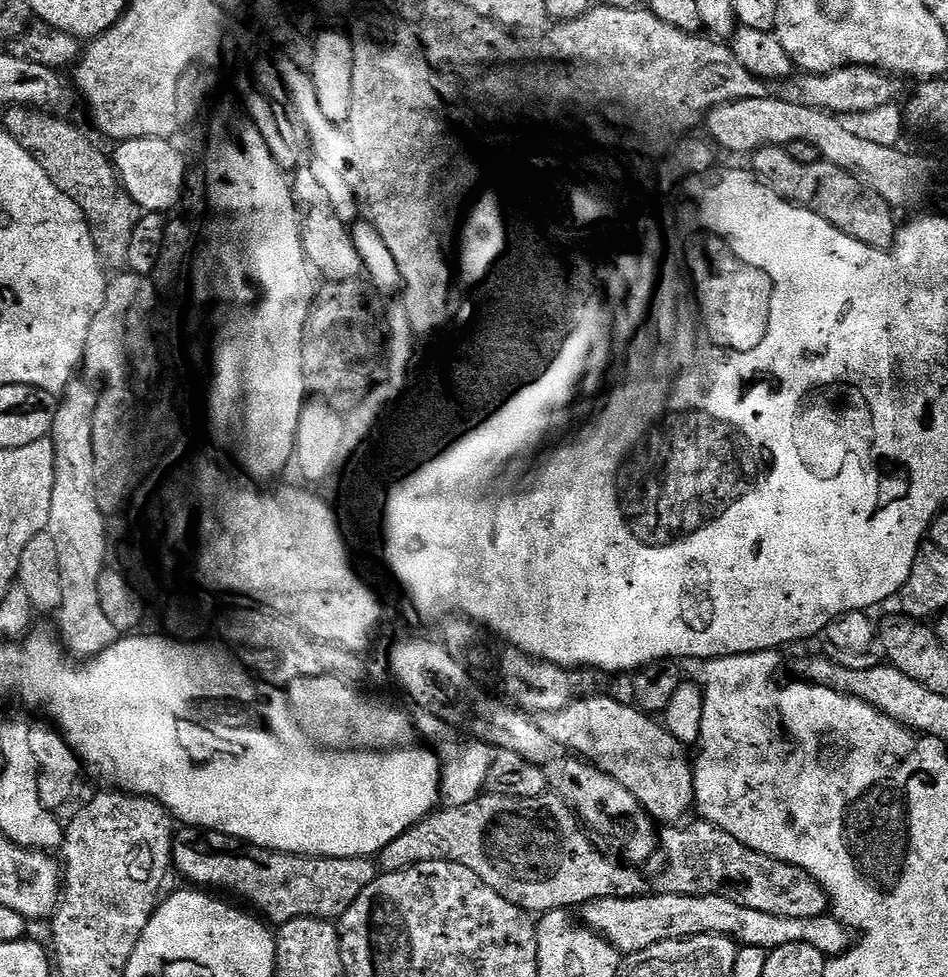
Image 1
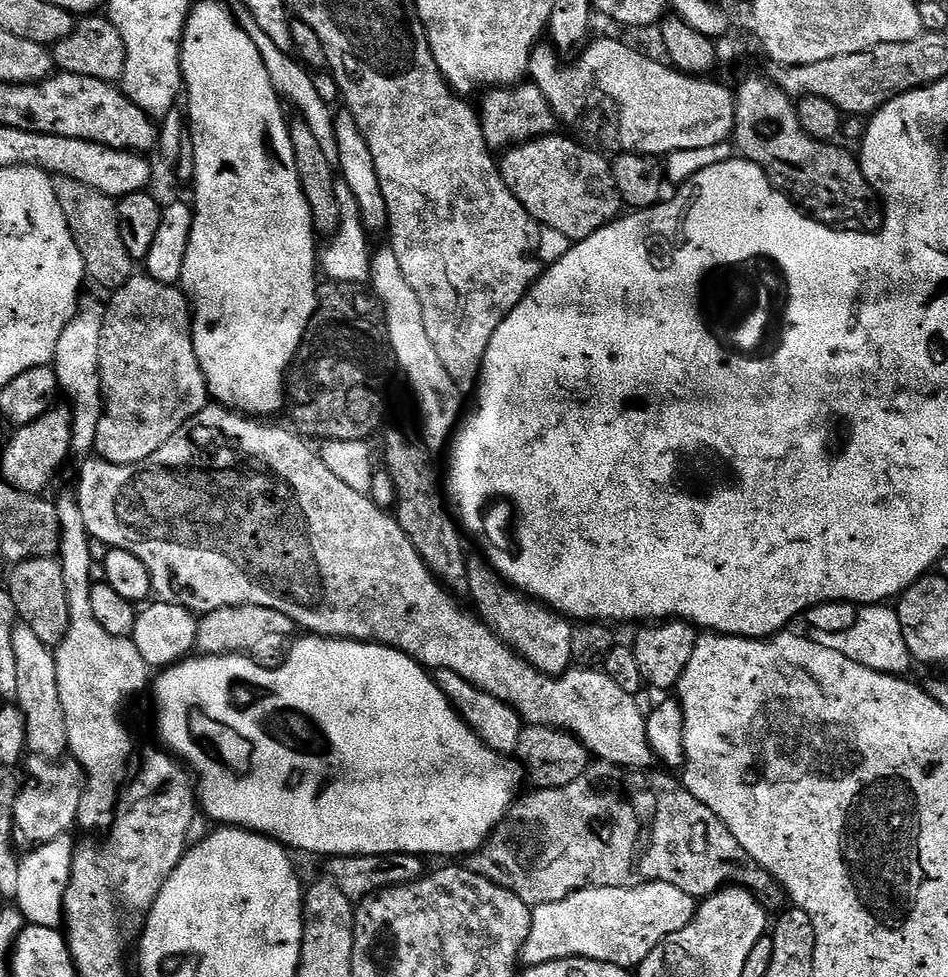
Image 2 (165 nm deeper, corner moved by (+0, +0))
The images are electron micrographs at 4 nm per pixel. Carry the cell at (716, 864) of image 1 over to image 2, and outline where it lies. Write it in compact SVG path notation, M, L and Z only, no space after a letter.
M592 762L582 778L574 778L570 786L532 790L529 796L513 803L487 843L467 857L466 866L474 874L518 894L530 906L562 902L562 898L587 888L637 888L654 882L678 886L678 890L697 898L713 896L725 886L743 886L765 901L782 896L779 883L742 850L738 838L730 834L710 806L698 802L684 783L672 777L675 775L656 771Z

